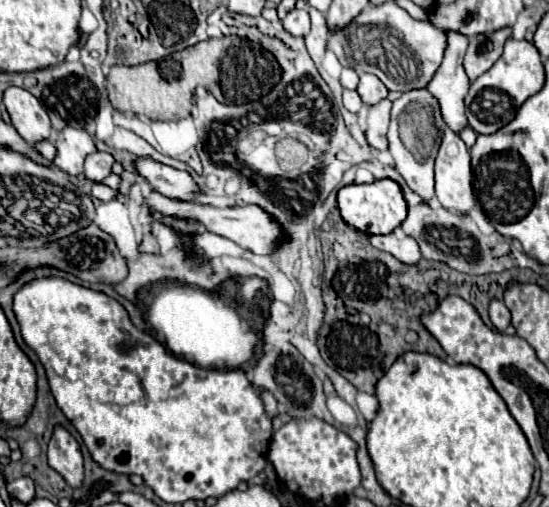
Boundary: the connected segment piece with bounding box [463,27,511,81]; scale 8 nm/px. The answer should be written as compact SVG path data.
M499 29L491 35L475 35L469 39L469 47L463 59L463 67L471 81L475 81L479 75L491 69L491 65L501 57L503 43L511 37L511 29Z

